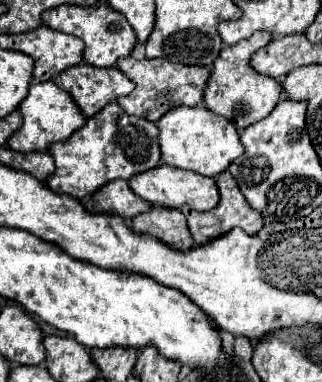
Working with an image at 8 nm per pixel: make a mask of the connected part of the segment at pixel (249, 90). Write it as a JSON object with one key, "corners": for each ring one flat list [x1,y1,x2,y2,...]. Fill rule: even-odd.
{"corners":[[255,32,251,38,241,40,235,46,225,46,215,60,215,68,207,82,205,106,209,110,213,110,215,114,231,120,231,124,237,128,237,132,243,132,249,124,263,120,275,108,275,104,279,102,279,96,283,92,283,86,277,80,273,80,265,74,259,74,249,64,251,56,259,48,269,44,271,38,273,36,269,32]]}

